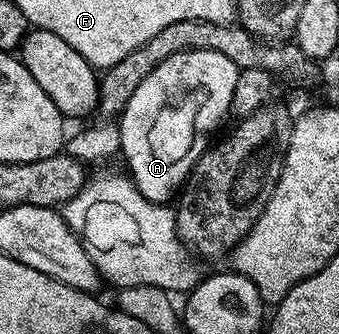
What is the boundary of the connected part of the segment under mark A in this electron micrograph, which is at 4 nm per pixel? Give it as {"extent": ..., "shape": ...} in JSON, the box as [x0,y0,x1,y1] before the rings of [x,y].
{"extent":[119,50,239,204],"shape":[[[187,50],[171,54],[131,94],[125,111],[119,117],[121,129],[120,155],[125,155],[128,175],[143,198],[152,204],[164,204],[178,195],[179,189],[188,180],[195,162],[199,162],[205,149],[210,147],[209,135],[230,115],[239,69],[219,50]]]}

